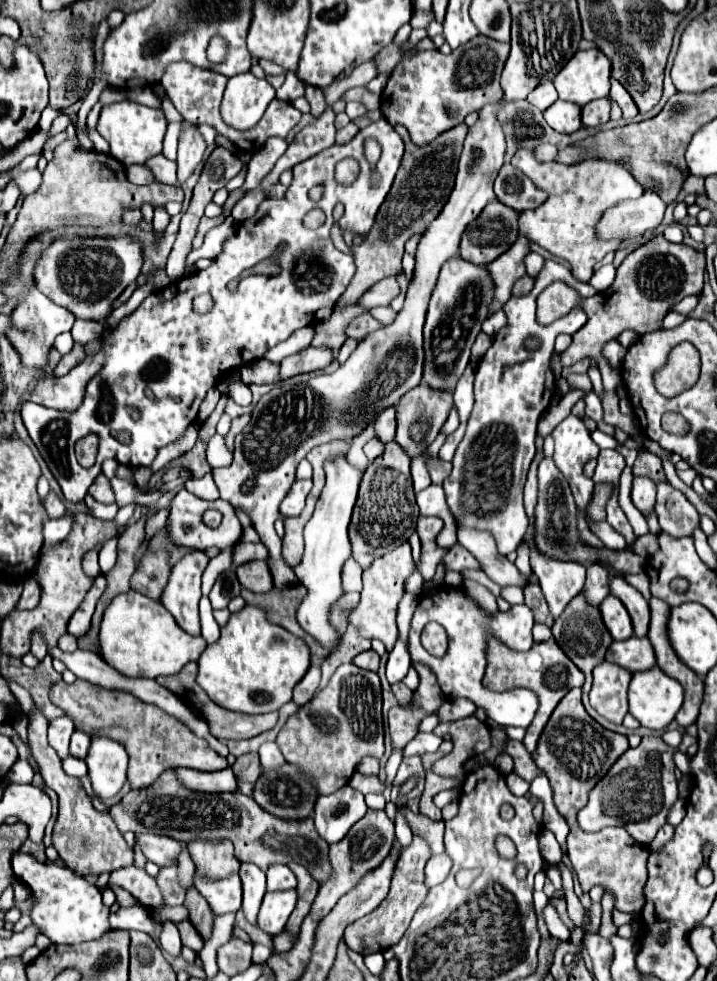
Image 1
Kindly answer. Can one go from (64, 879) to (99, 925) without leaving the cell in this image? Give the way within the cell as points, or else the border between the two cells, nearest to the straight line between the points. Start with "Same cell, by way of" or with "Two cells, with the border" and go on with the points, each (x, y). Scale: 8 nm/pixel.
Same cell, by way of (86, 899)

